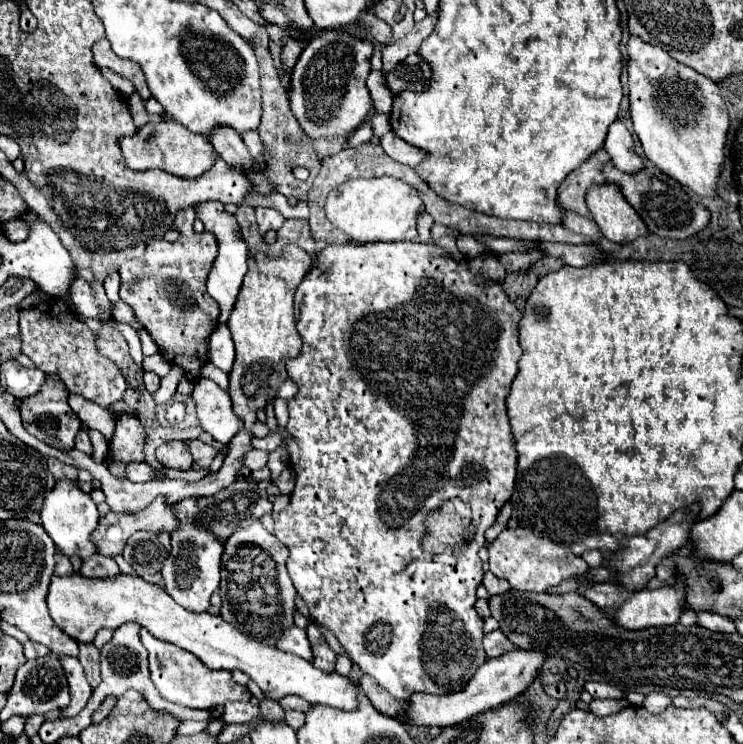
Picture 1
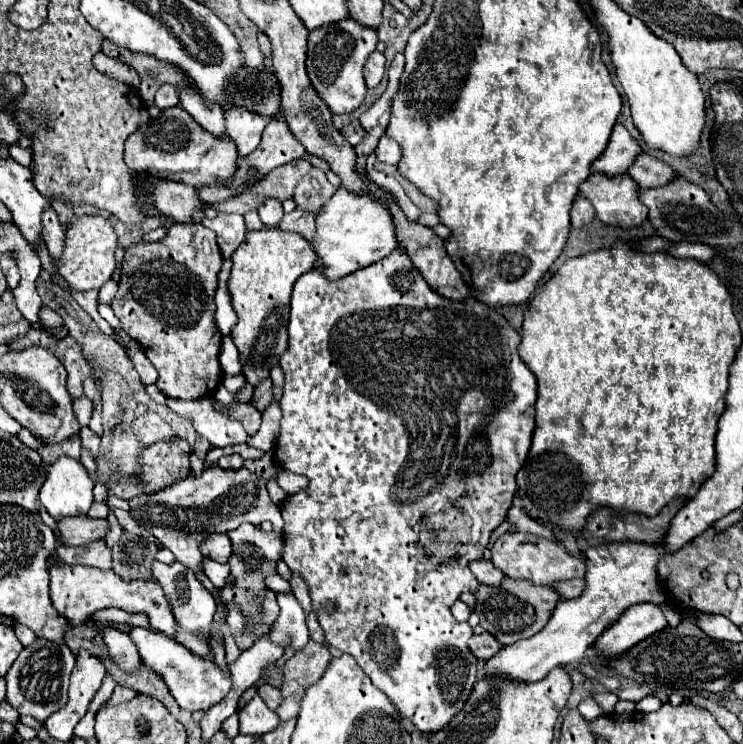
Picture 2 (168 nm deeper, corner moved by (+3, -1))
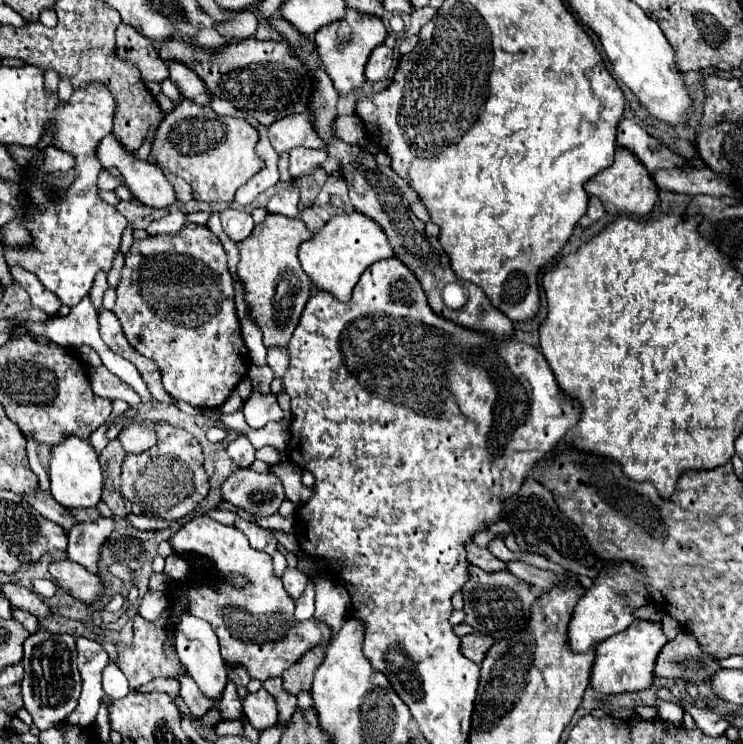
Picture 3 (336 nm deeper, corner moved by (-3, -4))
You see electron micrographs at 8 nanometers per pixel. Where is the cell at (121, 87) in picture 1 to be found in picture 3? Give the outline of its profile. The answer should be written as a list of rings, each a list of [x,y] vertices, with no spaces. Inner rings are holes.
[[[123,23],[117,27],[117,55],[129,61],[131,65],[137,65],[145,83],[149,81],[161,83],[163,79],[169,77],[169,69],[159,59],[155,45],[147,37],[139,35],[129,25]]]

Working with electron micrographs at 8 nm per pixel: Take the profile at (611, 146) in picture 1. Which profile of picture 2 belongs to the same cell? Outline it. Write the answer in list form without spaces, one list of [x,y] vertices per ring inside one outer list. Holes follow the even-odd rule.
[[[641,154],[631,170],[629,170],[629,176],[641,186],[641,188],[659,188],[659,186],[665,186],[669,184],[673,178],[677,178],[679,174],[665,162],[657,160],[655,156],[649,156],[649,154]]]

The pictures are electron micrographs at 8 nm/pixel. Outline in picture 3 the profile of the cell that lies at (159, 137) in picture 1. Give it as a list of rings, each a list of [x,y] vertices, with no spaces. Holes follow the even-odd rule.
[[[183,99],[157,127],[151,155],[157,167],[185,179],[193,187],[195,199],[231,203],[235,191],[263,167],[261,159],[255,155],[255,143],[257,131],[247,121],[217,117],[213,109]]]

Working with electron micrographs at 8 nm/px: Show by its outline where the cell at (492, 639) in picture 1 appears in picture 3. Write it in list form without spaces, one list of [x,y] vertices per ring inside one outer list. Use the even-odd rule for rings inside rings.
[[[473,633],[473,635],[465,635],[461,637],[461,651],[467,659],[481,663],[485,659],[485,653],[493,647],[493,637],[483,635],[483,633]]]

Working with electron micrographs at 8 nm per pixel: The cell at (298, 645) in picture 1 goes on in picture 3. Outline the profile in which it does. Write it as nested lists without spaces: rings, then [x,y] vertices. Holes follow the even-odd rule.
[[[285,569],[281,581],[283,581],[289,597],[293,597],[293,601],[297,601],[297,597],[301,597],[301,593],[305,591],[305,585],[307,585],[307,577],[297,569]]]

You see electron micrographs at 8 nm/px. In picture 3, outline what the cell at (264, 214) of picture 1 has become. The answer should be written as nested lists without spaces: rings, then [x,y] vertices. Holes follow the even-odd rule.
[[[285,189],[285,191],[277,191],[269,203],[267,203],[267,213],[275,213],[275,215],[285,215],[295,219],[299,209],[299,193],[297,189]]]

